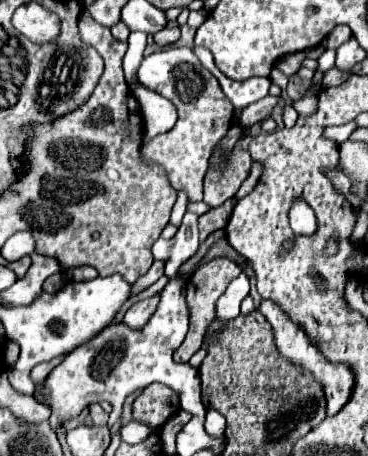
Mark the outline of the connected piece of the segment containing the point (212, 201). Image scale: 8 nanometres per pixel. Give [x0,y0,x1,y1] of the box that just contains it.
[204,150,252,206]

